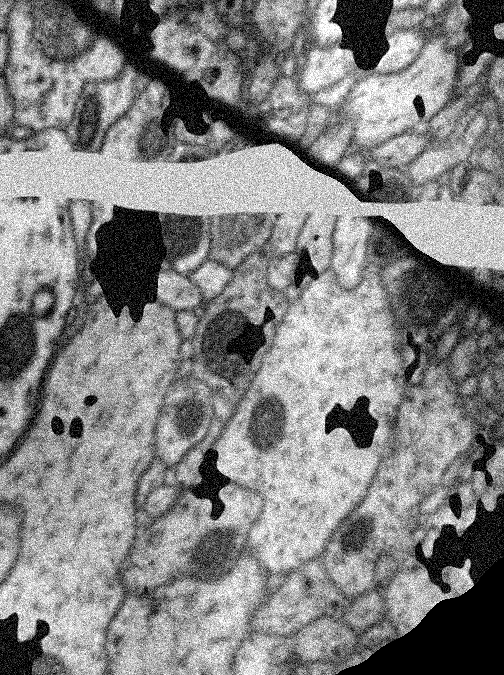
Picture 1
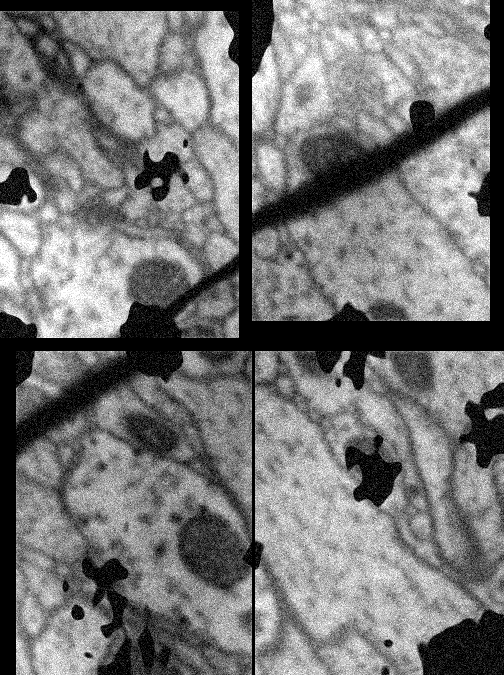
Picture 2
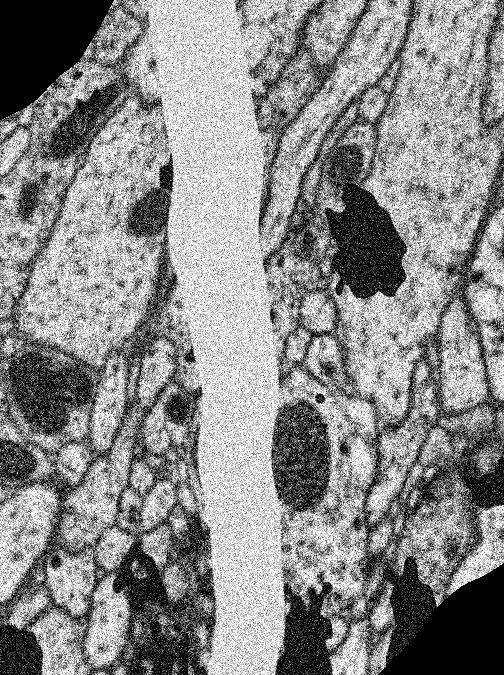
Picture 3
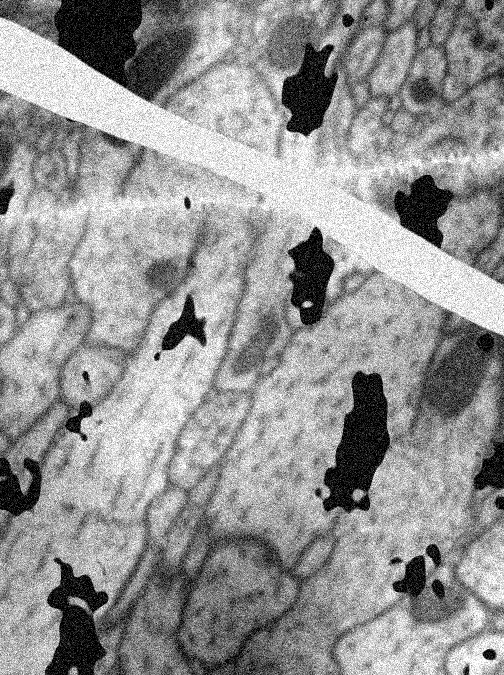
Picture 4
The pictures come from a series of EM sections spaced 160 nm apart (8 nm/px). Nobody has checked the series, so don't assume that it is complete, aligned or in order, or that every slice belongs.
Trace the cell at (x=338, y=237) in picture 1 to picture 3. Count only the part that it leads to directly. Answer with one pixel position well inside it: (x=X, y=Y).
(x=109, y=410)

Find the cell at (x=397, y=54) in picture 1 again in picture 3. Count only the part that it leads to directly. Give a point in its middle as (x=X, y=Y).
(x=71, y=579)

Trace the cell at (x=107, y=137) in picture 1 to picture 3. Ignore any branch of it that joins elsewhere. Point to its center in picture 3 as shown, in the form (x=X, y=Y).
(x=398, y=448)

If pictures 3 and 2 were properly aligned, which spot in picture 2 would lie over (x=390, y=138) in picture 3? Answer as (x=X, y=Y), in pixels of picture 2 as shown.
(x=375, y=522)

